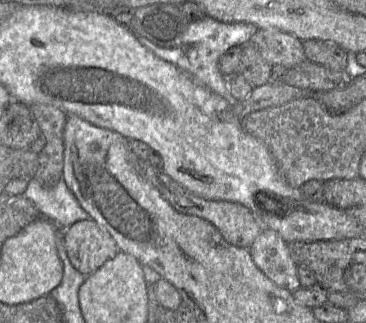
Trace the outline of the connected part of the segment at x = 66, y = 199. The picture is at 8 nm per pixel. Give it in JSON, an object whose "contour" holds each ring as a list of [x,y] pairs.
{"contour":[[[63,176],[52,188],[44,188],[35,178],[30,179],[24,196],[36,205],[40,216],[59,229],[66,229],[78,221],[90,219],[66,185]]]}

